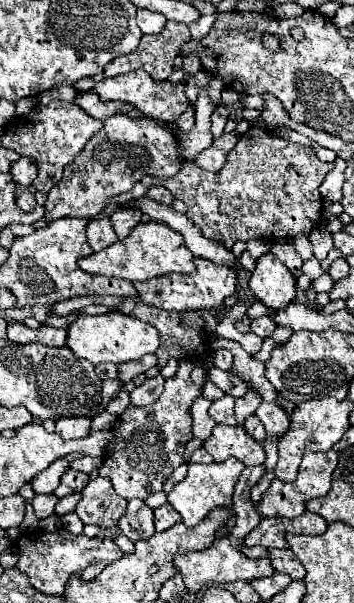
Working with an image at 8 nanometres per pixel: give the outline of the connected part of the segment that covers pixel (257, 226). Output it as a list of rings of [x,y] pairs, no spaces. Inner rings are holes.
[[[251,126],[227,154],[227,162],[219,172],[207,172],[193,162],[183,162],[181,172],[173,178],[143,176],[131,192],[111,198],[111,206],[127,204],[145,196],[151,186],[165,186],[175,198],[187,204],[187,216],[201,234],[223,242],[227,250],[237,240],[291,240],[297,234],[309,234],[321,226],[323,204],[319,186],[333,164],[321,162],[309,146],[293,144],[279,138],[271,130]]]

